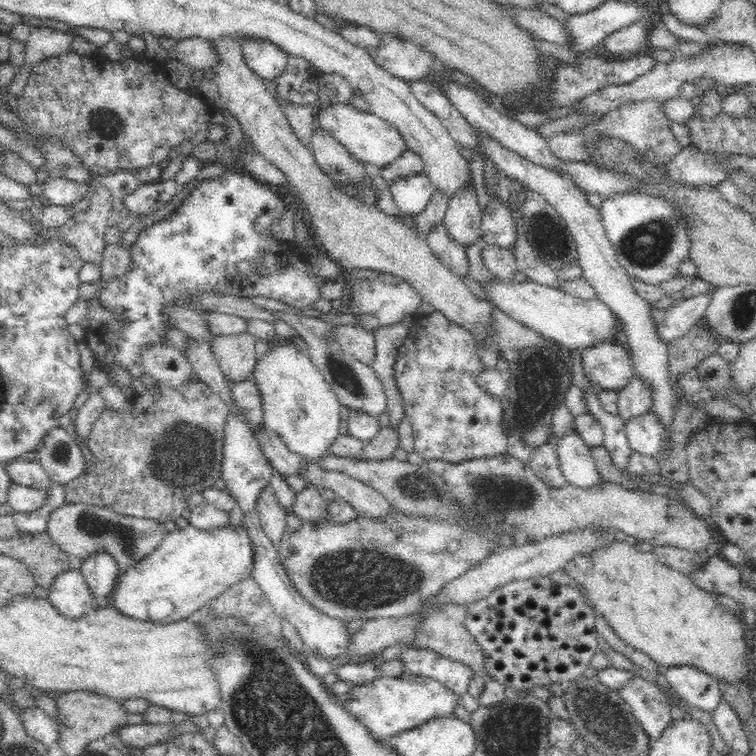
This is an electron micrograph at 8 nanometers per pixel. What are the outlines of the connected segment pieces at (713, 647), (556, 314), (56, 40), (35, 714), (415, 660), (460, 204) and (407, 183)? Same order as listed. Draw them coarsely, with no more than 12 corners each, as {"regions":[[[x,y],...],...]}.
{"regions":[[[628,542],[565,571],[665,667],[750,684],[742,616]],[[529,280],[487,294],[518,322],[581,353],[624,330],[606,301]],[[48,26],[30,27],[25,67],[70,49],[72,38]],[[40,708],[18,719],[26,735],[50,749],[58,738],[54,719]],[[420,646],[403,650],[409,674],[437,680],[460,696],[472,666]],[[458,192],[445,220],[452,243],[470,249],[481,241],[476,192]],[[421,172],[389,186],[404,215],[419,216],[436,189]]]}

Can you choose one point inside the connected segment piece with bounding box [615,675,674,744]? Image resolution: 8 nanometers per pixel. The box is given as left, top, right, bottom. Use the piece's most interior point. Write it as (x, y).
(652, 711)

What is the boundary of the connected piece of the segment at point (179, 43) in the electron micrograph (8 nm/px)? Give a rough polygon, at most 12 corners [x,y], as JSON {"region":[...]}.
{"region":[[198,35],[176,39],[172,55],[192,70],[215,59]]}

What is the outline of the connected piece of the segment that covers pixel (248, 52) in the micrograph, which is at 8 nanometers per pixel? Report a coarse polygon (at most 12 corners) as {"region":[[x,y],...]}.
{"region":[[256,35],[240,39],[244,59],[263,79],[284,68],[289,54]]}

